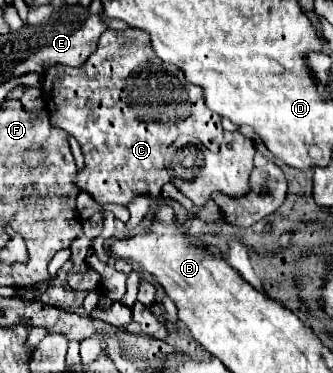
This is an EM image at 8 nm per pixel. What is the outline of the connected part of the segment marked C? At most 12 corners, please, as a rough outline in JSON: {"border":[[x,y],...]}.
{"border":[[105,30],[43,74],[103,206],[159,198],[177,136],[211,152],[221,116],[147,32]]}

